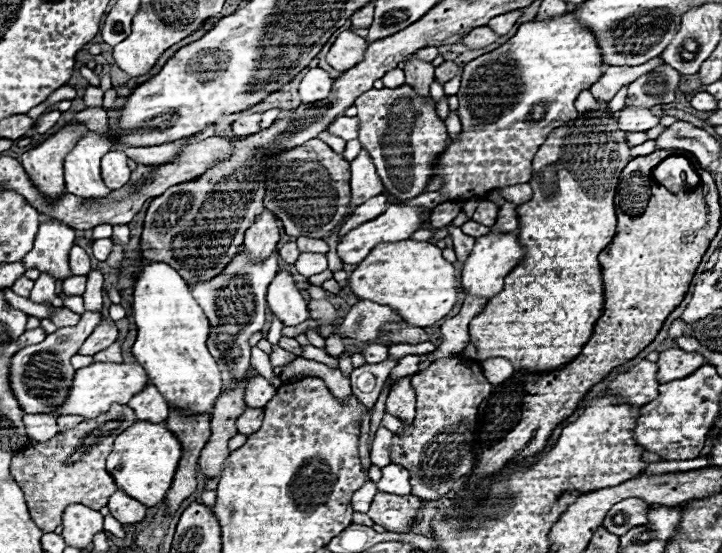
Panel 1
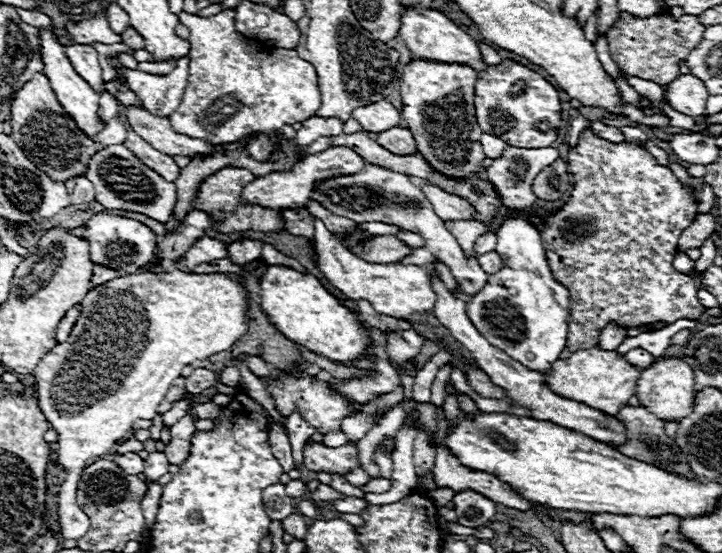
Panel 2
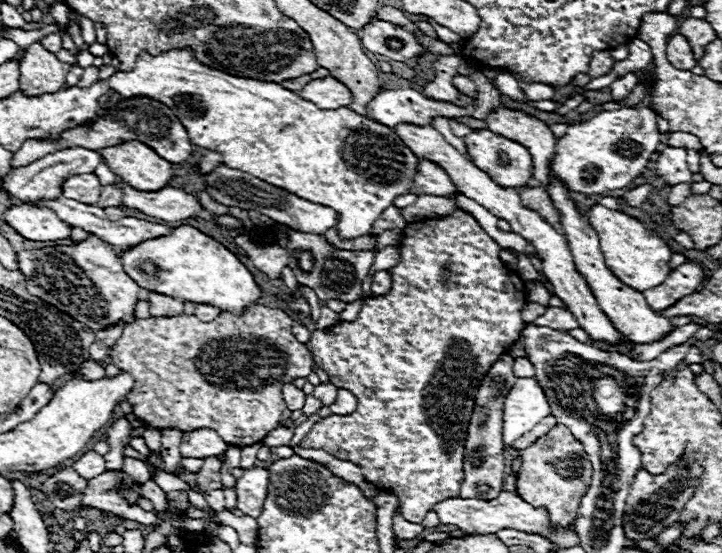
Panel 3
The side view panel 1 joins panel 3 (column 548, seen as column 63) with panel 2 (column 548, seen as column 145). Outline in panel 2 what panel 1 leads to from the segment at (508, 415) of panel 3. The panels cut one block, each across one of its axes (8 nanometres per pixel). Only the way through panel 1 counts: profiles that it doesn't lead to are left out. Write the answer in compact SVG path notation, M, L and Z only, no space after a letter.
M578 350L566 360L556 360L548 372L542 374L544 384L558 396L566 396L568 400L580 400L598 410L606 410L610 414L618 412L622 404L628 404L628 398L636 392L636 380L640 370L628 364L614 350Z

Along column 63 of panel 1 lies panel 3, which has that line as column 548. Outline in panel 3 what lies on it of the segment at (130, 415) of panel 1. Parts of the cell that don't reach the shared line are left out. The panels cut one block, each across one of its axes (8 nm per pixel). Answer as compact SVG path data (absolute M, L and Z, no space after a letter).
M558 424L548 434L538 438L532 446L522 450L520 456L522 456L522 466L516 478L518 496L522 496L522 500L526 500L528 504L534 504L534 508L546 508L550 512L550 524L572 524L576 520L580 498L586 494L592 478L592 464L588 460L588 454L582 450L582 444L572 436L568 428Z

